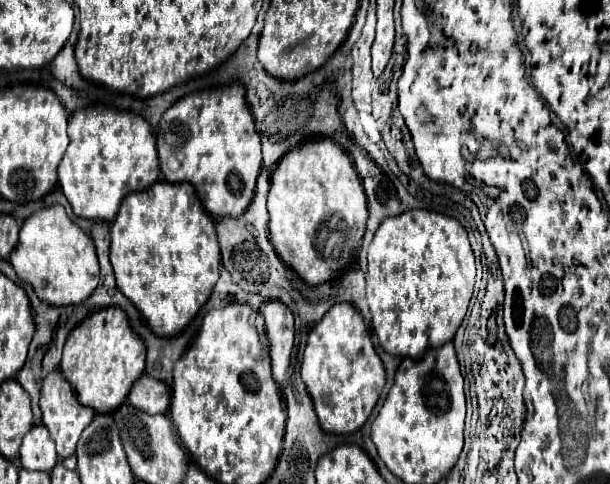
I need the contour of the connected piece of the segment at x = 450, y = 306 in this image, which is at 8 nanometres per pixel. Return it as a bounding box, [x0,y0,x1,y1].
[367,210,477,358]

